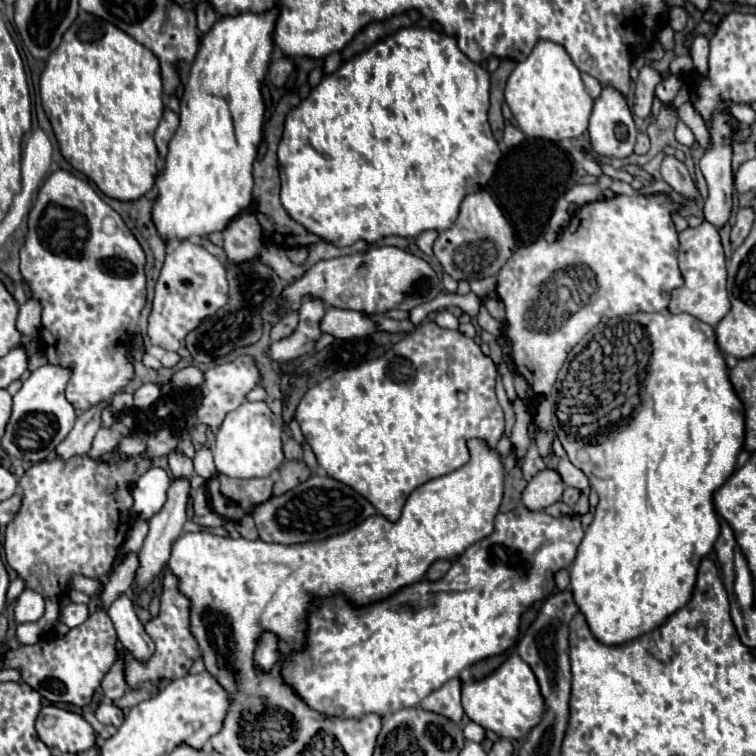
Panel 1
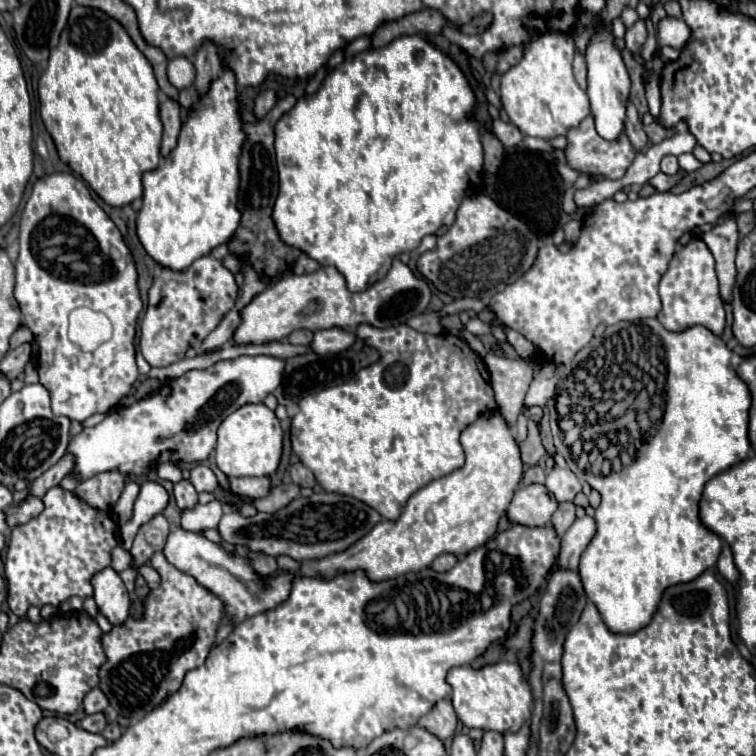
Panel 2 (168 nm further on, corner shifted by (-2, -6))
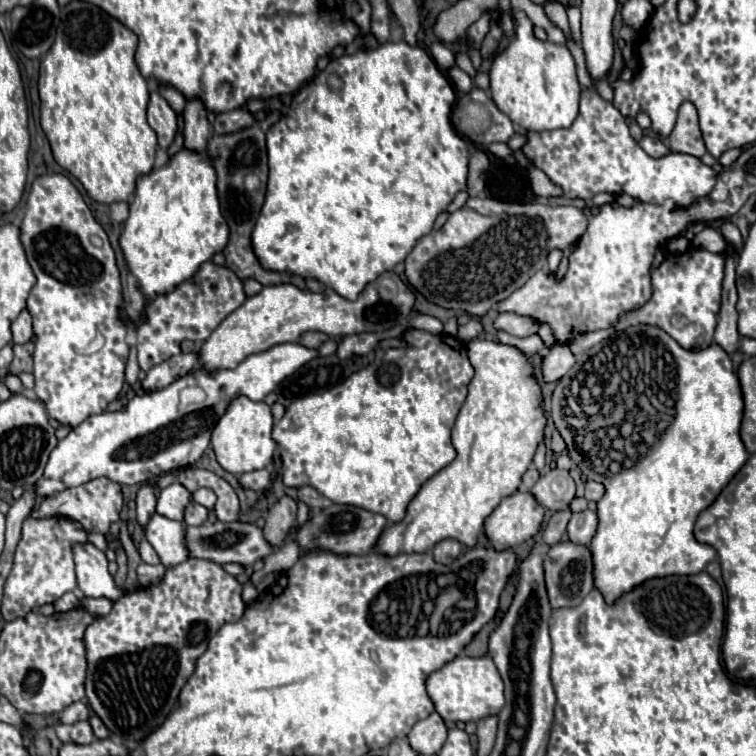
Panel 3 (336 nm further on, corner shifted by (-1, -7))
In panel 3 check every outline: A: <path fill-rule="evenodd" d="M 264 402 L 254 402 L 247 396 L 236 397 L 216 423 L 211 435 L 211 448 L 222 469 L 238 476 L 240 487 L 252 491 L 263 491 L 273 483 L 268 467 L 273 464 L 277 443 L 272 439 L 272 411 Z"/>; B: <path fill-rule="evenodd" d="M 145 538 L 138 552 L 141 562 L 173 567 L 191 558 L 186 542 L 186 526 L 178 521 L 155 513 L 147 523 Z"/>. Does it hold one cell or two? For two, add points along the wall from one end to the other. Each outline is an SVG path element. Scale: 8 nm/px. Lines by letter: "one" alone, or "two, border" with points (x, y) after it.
A: two, border (267, 468), (244, 472), (238, 476)
B: two, border (144, 538), (154, 549), (161, 563)

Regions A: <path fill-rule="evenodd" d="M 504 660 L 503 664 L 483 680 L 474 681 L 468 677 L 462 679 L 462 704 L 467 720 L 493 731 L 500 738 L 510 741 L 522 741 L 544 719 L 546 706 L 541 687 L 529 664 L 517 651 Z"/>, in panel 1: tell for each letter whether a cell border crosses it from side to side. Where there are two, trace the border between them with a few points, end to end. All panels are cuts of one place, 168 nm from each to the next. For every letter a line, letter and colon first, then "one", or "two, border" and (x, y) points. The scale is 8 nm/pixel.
A: one

